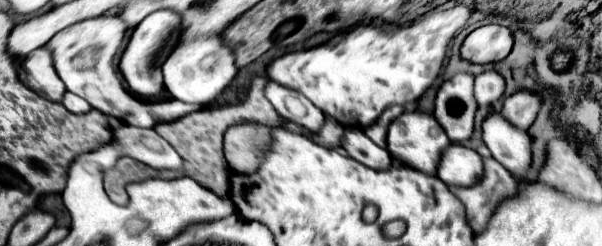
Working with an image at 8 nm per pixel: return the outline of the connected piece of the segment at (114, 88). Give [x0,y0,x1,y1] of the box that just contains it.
[46,16,204,128]

